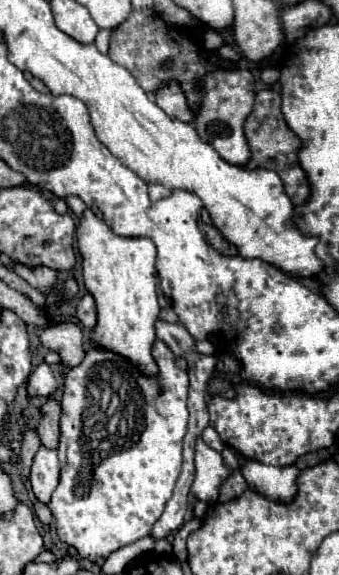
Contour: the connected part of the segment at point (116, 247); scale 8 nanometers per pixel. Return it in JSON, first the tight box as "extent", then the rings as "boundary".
{"extent":[77,211,159,377],"boundary":[[[85,211],[77,227],[77,243],[83,257],[83,281],[87,291],[97,303],[97,325],[91,329],[91,343],[103,351],[125,355],[143,375],[157,377],[157,363],[153,359],[153,343],[157,341],[155,323],[159,321],[157,303],[157,271],[155,271],[155,245],[151,239],[127,239],[115,235],[93,211]]]}

